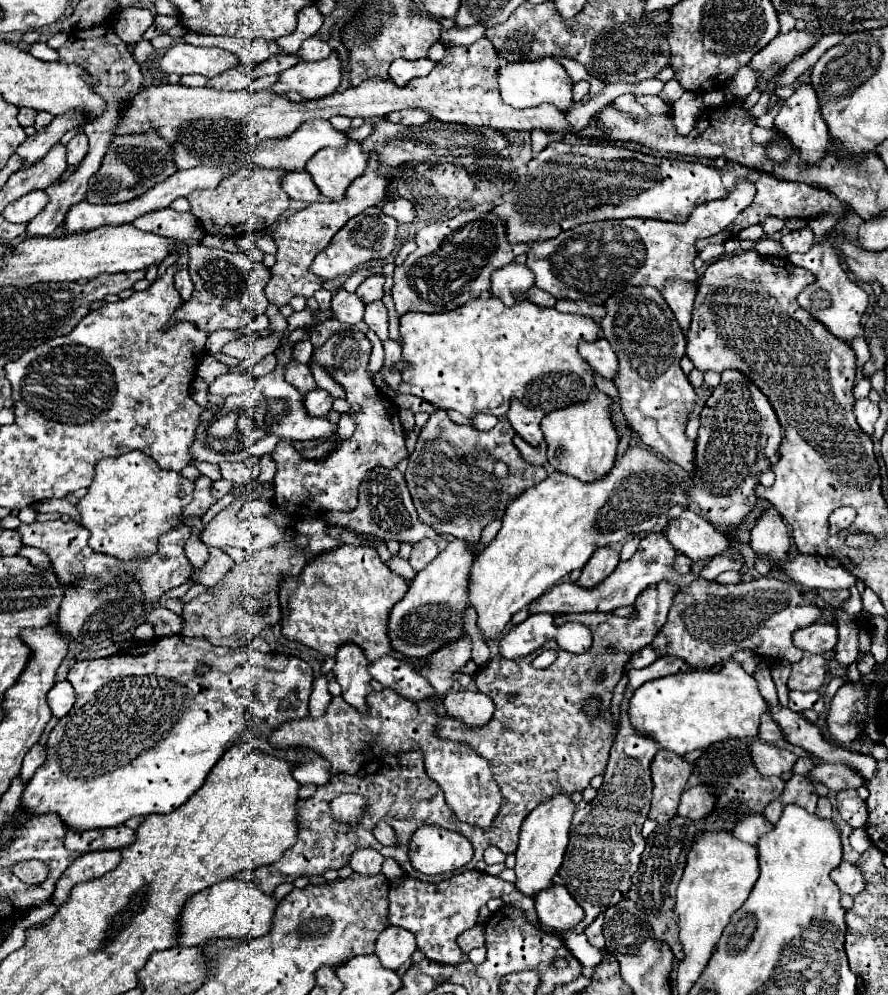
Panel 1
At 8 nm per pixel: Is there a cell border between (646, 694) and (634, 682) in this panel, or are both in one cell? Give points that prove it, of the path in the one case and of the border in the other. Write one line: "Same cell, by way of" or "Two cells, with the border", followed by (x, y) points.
Two cells, with the border (660, 748), (656, 741), (653, 741), (650, 737), (643, 737), (633, 729), (627, 713), (630, 698), (647, 681), (692, 670)

